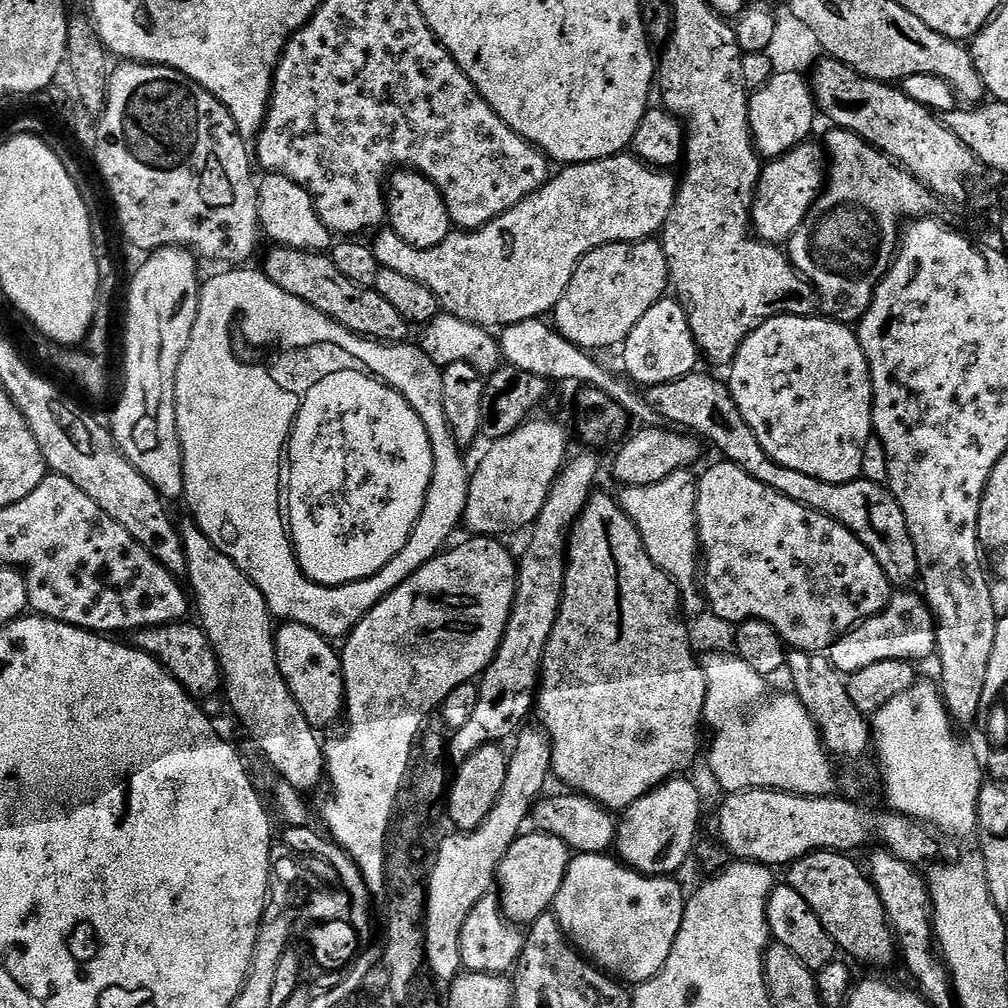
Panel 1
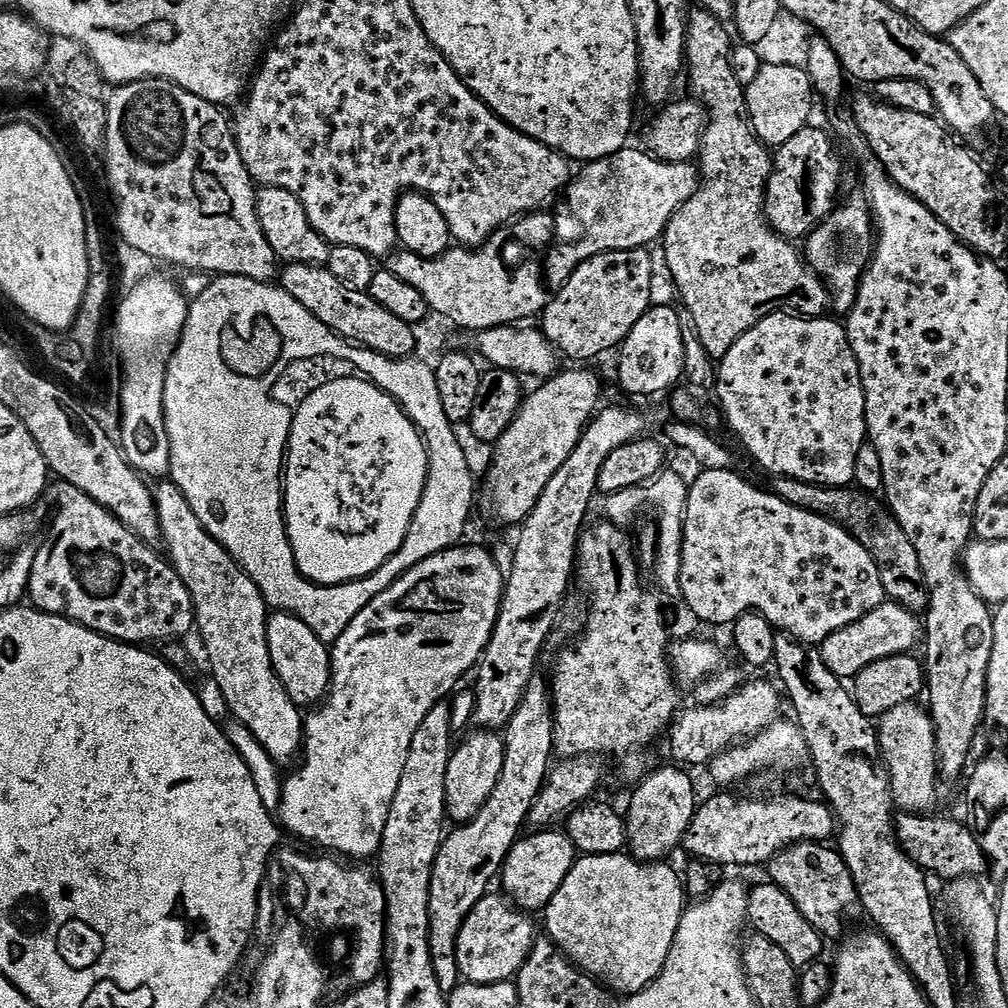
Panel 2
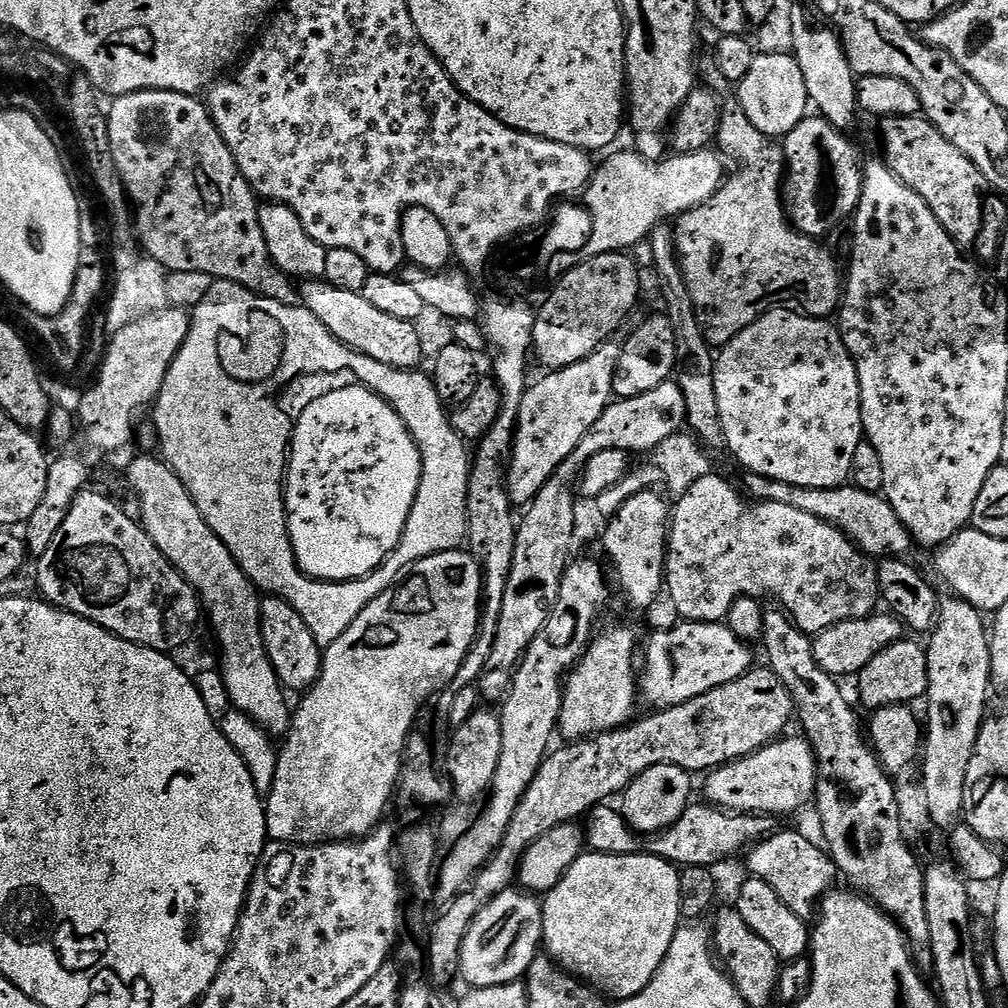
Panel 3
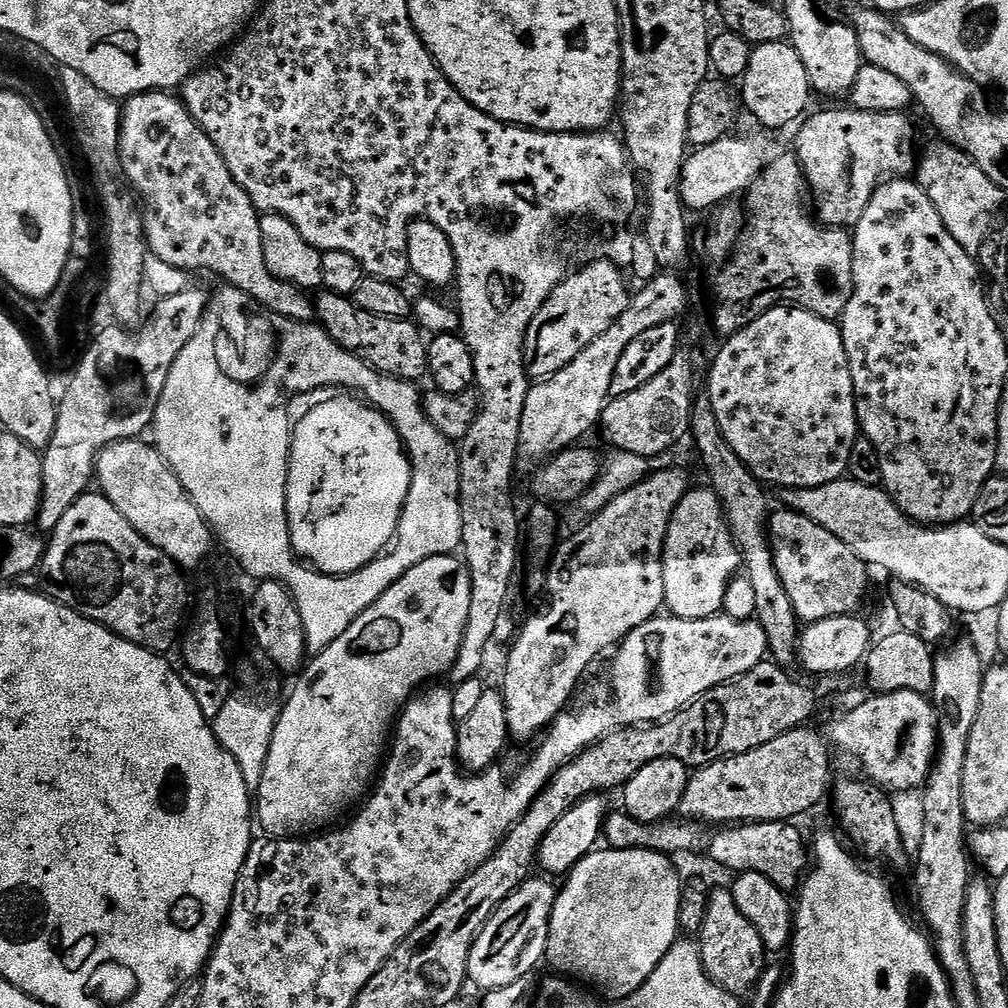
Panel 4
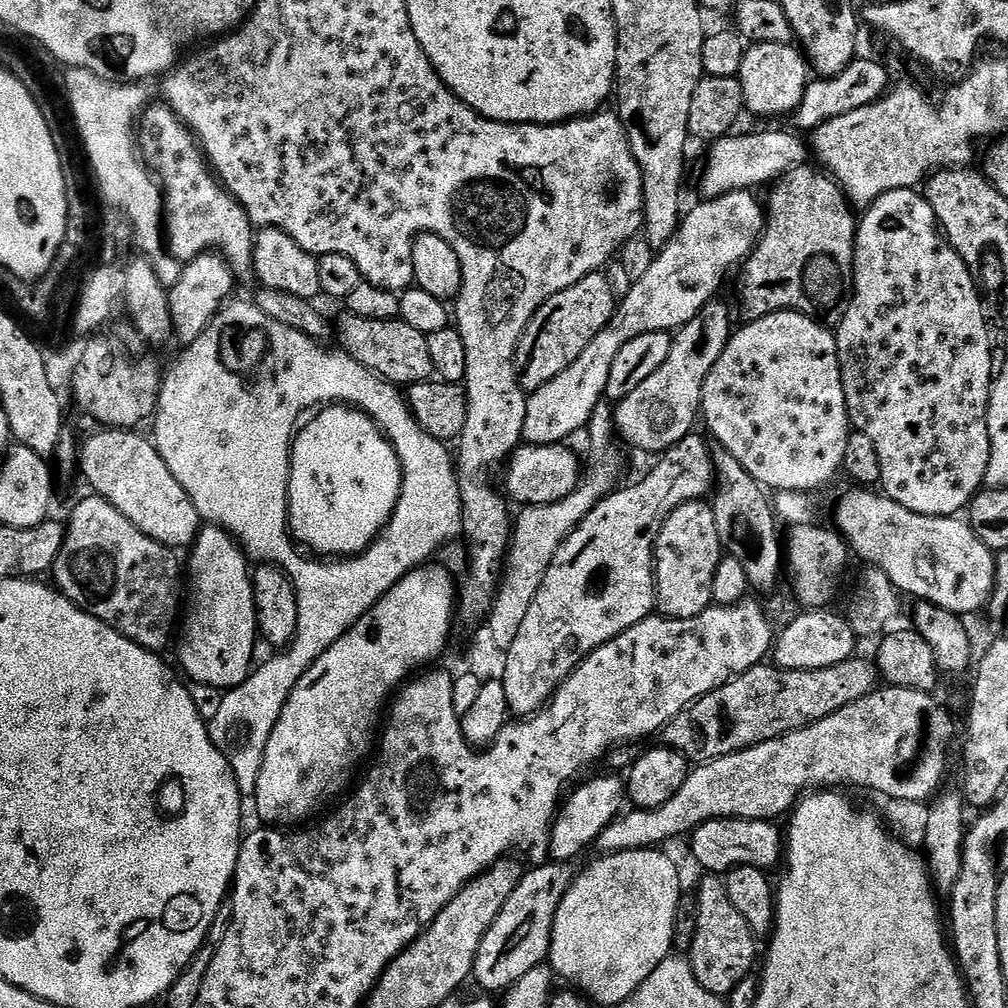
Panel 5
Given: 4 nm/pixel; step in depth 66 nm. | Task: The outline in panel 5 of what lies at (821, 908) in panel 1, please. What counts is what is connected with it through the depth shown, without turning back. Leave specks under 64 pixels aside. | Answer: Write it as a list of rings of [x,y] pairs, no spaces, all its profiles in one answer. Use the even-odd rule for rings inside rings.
[[[706,820],[692,829],[690,845],[708,874],[727,874],[739,867],[769,870],[782,860],[782,832],[776,826],[767,820]]]

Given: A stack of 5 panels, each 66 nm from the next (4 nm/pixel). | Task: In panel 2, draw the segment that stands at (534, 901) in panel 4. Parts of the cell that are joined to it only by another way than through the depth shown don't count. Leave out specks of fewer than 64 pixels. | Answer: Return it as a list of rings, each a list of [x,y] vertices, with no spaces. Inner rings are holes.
[[[489,894],[482,897],[474,906],[474,910],[470,910],[470,914],[458,934],[456,961],[458,962],[460,976],[470,984],[497,984],[503,980],[511,981],[520,971],[524,957],[530,954],[532,943],[538,938],[538,932],[532,925],[532,920],[531,915],[525,914],[503,895]]]

